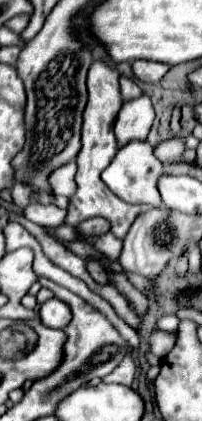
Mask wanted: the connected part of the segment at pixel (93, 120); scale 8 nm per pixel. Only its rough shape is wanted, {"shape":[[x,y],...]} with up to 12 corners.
{"shape":[[88,70],[78,190],[64,224],[106,218],[116,238],[148,210],[100,180],[116,156],[118,72]]}

